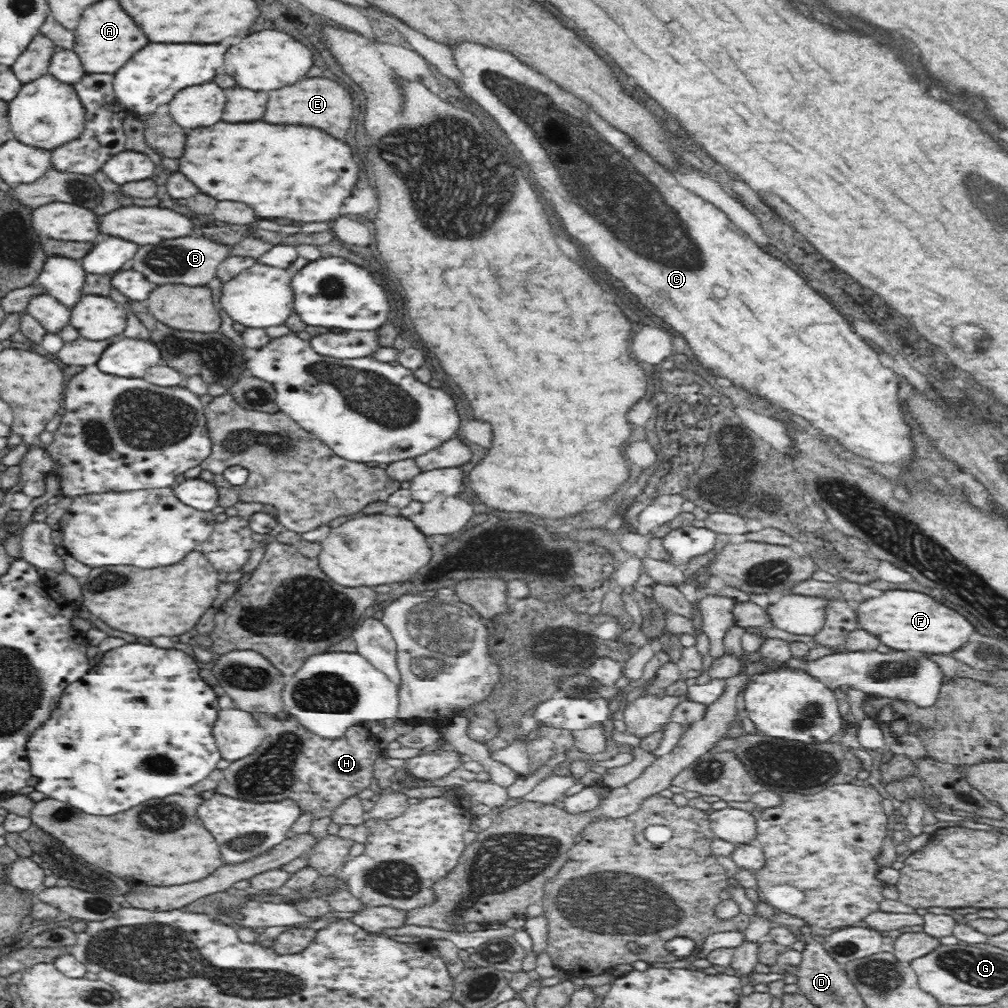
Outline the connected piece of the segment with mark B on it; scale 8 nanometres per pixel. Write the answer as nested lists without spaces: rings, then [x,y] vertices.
[[[176,238],[166,240],[156,246],[142,246],[130,260],[129,267],[144,274],[154,284],[188,284],[188,286],[206,286],[216,274],[218,264],[229,256],[230,246],[210,242],[208,238]]]

